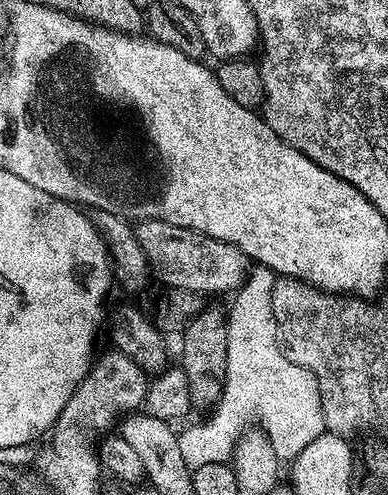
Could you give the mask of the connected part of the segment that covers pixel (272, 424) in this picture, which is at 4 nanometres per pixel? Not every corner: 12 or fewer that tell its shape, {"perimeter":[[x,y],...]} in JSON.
{"perimeter":[[271,268],[231,297],[222,403],[180,436],[192,468],[229,459],[224,420],[260,415],[276,459],[326,430],[314,374],[276,337]]}

